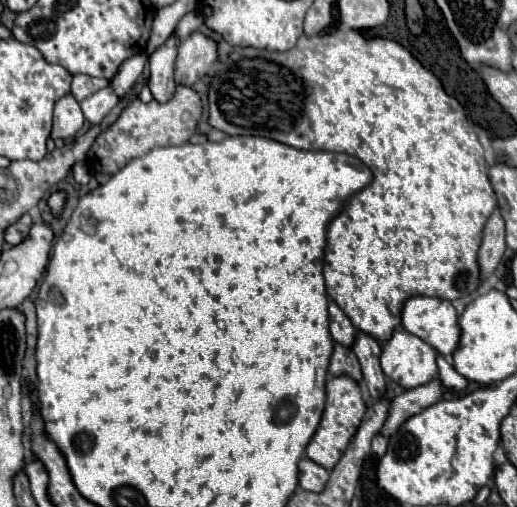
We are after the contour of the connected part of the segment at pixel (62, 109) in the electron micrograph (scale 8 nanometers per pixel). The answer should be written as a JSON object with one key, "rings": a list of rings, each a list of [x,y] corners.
{"rings":[[[64,96],[54,106],[54,126],[52,126],[52,138],[74,138],[76,132],[84,126],[84,114],[80,110],[80,104],[72,96]]]}

